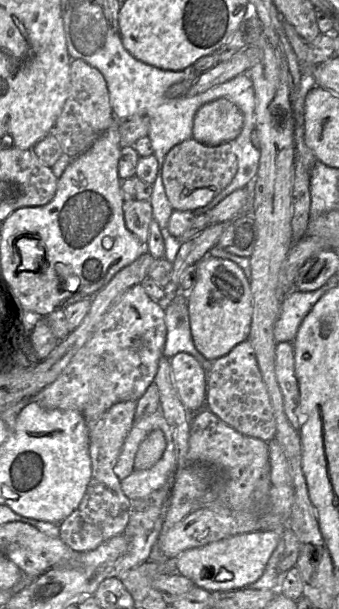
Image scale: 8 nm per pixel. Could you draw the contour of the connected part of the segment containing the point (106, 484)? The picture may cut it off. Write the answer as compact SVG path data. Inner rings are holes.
M135 400L120 401L90 426L91 478L78 507L59 524L59 538L70 551L93 550L111 537L122 534L129 522L132 501L123 493L114 467L124 440L133 426L136 405Z

